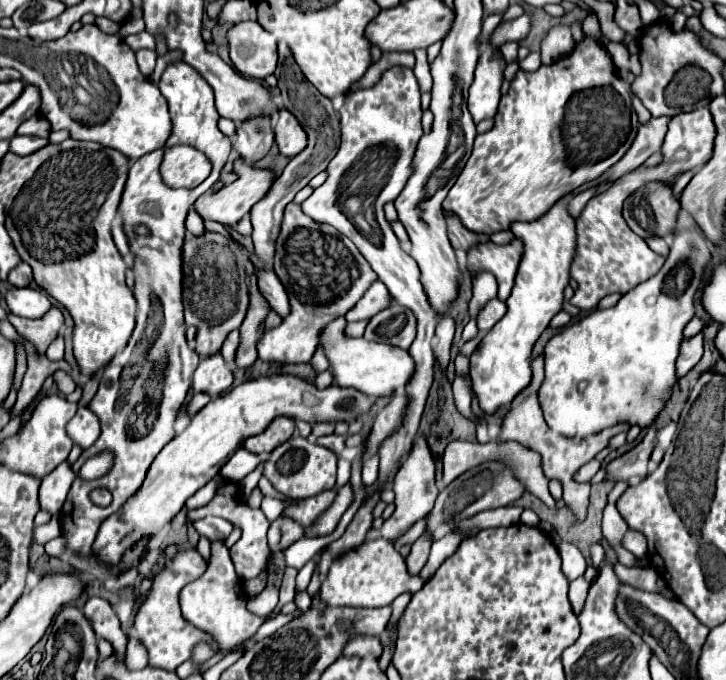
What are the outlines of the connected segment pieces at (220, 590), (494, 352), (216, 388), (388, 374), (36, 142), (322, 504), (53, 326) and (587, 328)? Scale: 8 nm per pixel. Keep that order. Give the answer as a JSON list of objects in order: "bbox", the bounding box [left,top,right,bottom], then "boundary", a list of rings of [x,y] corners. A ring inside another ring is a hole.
[{"bbox":[180,543,266,651],"boundary":[[[212,543],[208,569],[204,571],[204,575],[200,575],[196,581],[188,583],[180,591],[180,607],[182,607],[182,615],[186,621],[190,621],[198,629],[208,631],[216,637],[220,651],[226,651],[226,649],[250,639],[266,623],[266,617],[252,615],[246,609],[246,593],[244,593],[242,581],[238,579],[238,575],[234,571],[234,565],[230,561],[226,543]]]},{"bbox":[470,197,576,413],"boundary":[[[562,197],[552,205],[552,209],[532,223],[512,223],[512,233],[522,241],[522,259],[518,263],[516,281],[506,300],[506,315],[486,333],[470,359],[474,359],[474,369],[470,377],[474,383],[474,393],[480,399],[480,409],[484,413],[494,413],[510,401],[530,383],[530,353],[540,337],[540,333],[550,325],[552,317],[562,311],[564,287],[570,279],[570,263],[576,255],[576,229],[574,219],[566,209],[568,197]]]},{"bbox":[194,351,232,397],"boundary":[[[220,351],[216,355],[200,357],[200,365],[194,371],[194,391],[210,393],[212,397],[222,395],[232,385],[232,371],[228,369]]]},{"bbox":[320,317,416,399],"boundary":[[[344,317],[334,319],[320,337],[320,343],[326,345],[326,355],[332,365],[334,383],[340,387],[354,387],[370,397],[386,397],[390,399],[394,393],[406,389],[408,379],[412,379],[416,371],[416,363],[412,355],[400,347],[392,347],[388,343],[374,343],[366,341],[364,337],[350,339],[344,335]]]},{"bbox":[10,137,50,155],"boundary":[[[12,137],[10,139],[10,151],[16,155],[28,155],[28,153],[34,153],[40,147],[48,145],[48,143],[50,141],[42,139],[42,137]]]},{"bbox":[284,489,336,527],"boundary":[[[336,489],[322,491],[320,495],[314,495],[312,499],[302,499],[300,505],[288,507],[284,513],[296,519],[298,523],[302,523],[304,527],[312,527],[312,523],[316,523],[316,519],[332,505],[334,497],[336,497]]]},{"bbox":[8,307,64,355],"boundary":[[[52,307],[44,317],[40,319],[24,319],[16,315],[8,315],[8,321],[14,325],[14,329],[30,343],[34,343],[36,353],[44,355],[48,345],[60,335],[64,327],[64,315],[58,307]]]},{"bbox":[540,227,710,437],"boundary":[[[688,227],[684,231],[676,231],[674,233],[674,241],[672,241],[672,247],[670,247],[670,255],[666,257],[662,269],[650,277],[648,281],[640,283],[638,287],[630,289],[626,295],[622,295],[622,299],[610,307],[610,309],[596,309],[592,311],[590,315],[582,317],[580,321],[568,325],[564,331],[560,331],[558,335],[554,335],[548,343],[546,343],[546,349],[544,349],[544,359],[546,359],[546,365],[544,365],[544,371],[546,371],[546,379],[540,387],[540,405],[544,409],[544,417],[546,417],[546,423],[558,431],[560,435],[566,435],[566,437],[574,437],[574,435],[592,435],[592,433],[598,433],[606,427],[612,427],[620,421],[628,421],[630,425],[640,425],[640,427],[648,427],[656,415],[660,413],[660,409],[664,407],[664,403],[668,401],[670,397],[670,389],[674,387],[676,383],[676,357],[678,357],[678,347],[680,347],[680,341],[682,341],[682,329],[684,325],[694,317],[694,299],[696,299],[696,293],[700,291],[702,283],[704,283],[704,275],[706,275],[706,269],[708,269],[708,263],[710,263],[710,247],[708,247],[708,241],[706,237],[702,235],[702,231],[698,227]]]}]

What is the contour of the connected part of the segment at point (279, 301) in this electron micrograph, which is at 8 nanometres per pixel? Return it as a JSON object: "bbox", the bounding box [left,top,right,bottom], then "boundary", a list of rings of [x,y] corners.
{"bbox":[258,269,290,319],"boundary":[[[260,269],[258,273],[258,287],[260,287],[260,293],[266,297],[266,301],[270,303],[270,307],[284,319],[290,311],[290,303],[288,303],[288,295],[280,283],[280,279],[276,277],[274,271],[264,271]]]}

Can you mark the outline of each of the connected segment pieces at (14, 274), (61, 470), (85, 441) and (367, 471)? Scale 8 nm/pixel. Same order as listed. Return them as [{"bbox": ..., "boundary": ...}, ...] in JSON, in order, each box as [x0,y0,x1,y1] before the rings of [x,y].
[{"bbox":[8,261,32,287],"boundary":[[[24,261],[18,267],[14,267],[8,275],[8,283],[14,287],[26,287],[30,281],[32,281],[32,269]]]},{"bbox":[40,461,74,515],"boundary":[[[68,461],[60,463],[52,473],[48,473],[40,483],[40,507],[56,515],[62,509],[62,503],[70,491],[72,479],[74,479],[72,465]]]},{"bbox":[66,409,100,449],"boundary":[[[78,409],[66,431],[76,445],[88,449],[100,437],[100,421],[96,419],[96,415],[92,415],[90,409]]]},{"bbox":[362,457,378,487],"boundary":[[[370,457],[362,463],[362,481],[366,487],[370,487],[378,477],[378,457]]]}]

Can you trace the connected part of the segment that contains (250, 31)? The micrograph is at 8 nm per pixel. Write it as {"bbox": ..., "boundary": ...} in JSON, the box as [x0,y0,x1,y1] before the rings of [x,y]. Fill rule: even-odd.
{"bbox":[228,21,278,79],"boundary":[[[258,21],[236,23],[228,33],[230,59],[234,67],[252,79],[266,79],[274,73],[278,53],[276,39]]]}

